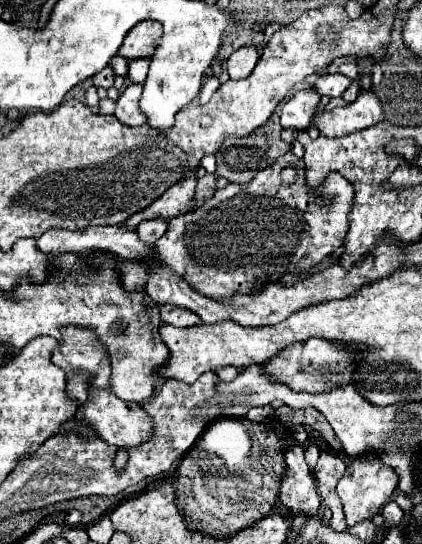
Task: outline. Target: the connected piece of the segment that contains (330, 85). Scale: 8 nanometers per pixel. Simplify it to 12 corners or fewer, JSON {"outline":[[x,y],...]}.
{"outline":[[323,74],[315,90],[325,96],[341,96],[351,86],[343,74]]}

